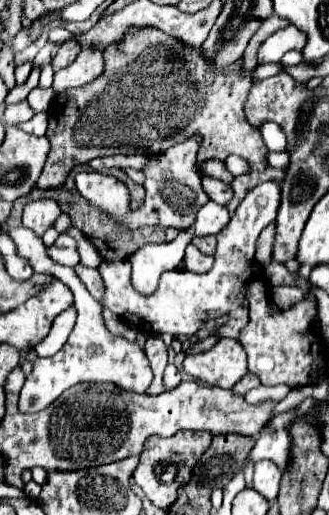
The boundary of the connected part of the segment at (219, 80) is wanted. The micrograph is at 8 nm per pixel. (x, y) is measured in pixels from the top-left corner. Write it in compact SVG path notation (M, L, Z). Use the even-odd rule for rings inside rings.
M156 28L130 30L122 44L110 46L106 50L104 58L106 70L102 76L80 88L70 88L52 100L54 108L50 106L48 110L46 132L46 138L50 140L50 152L44 164L44 172L36 182L38 188L62 186L68 178L68 172L76 164L86 164L92 158L114 154L162 154L192 134L202 134L198 162L210 158L226 160L226 156L238 154L250 164L252 172L262 172L268 168L268 148L264 146L260 130L252 128L244 116L244 100L248 98L252 80L250 74L240 74L240 60L228 66L222 74L214 74L204 62L204 56L200 56L200 48L180 44L180 40L174 40Z

